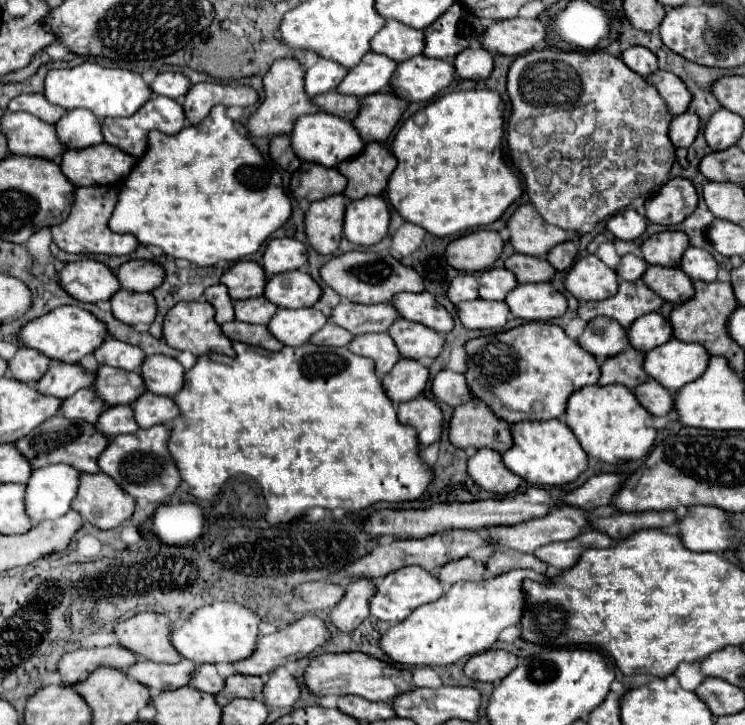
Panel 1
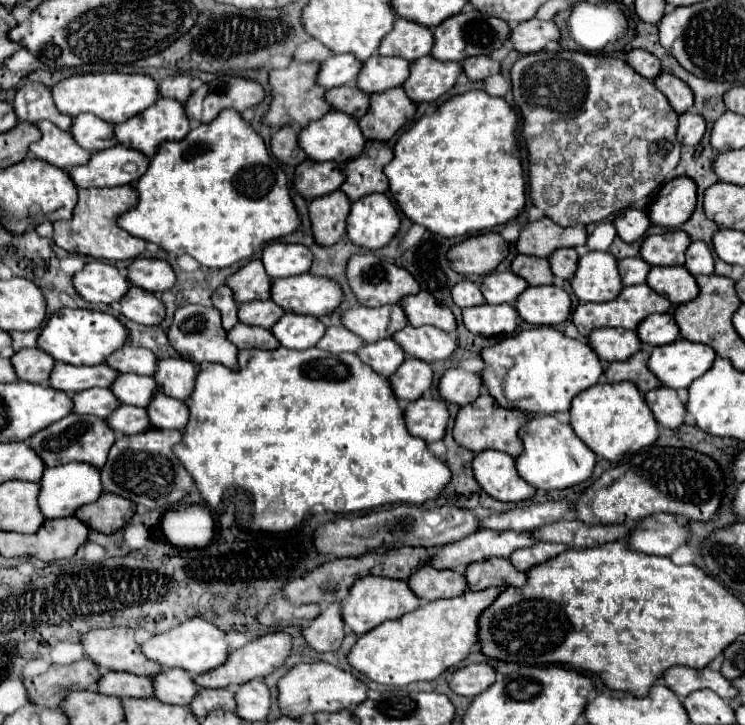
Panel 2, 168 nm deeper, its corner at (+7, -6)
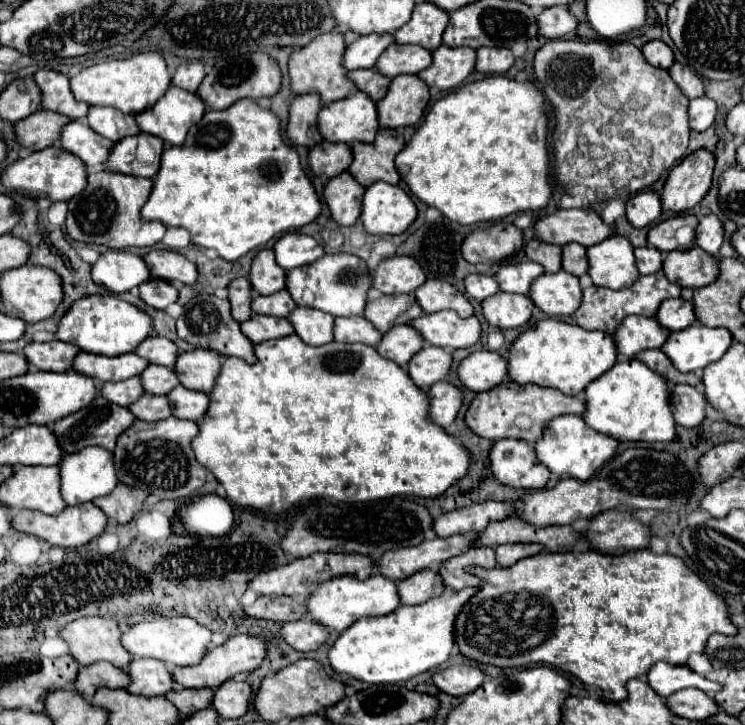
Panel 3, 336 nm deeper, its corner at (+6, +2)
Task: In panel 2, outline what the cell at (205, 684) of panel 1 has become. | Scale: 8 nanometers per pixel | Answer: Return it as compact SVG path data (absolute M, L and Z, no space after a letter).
M161 670L153 676L153 684L153 696L167 704L189 706L191 700L199 694L199 686L193 682L191 674L185 674L185 670Z

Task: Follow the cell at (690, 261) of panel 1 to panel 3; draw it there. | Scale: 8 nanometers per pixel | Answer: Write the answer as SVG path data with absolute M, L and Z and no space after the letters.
M708 214L700 218L696 230L696 244L708 254L716 254L724 242L724 224L716 214Z

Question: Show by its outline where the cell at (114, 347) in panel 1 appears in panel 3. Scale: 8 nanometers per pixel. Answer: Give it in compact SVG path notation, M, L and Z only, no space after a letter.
M150 336L148 340L142 342L142 346L138 346L134 350L136 354L148 358L152 364L162 364L162 366L168 366L172 368L174 362L178 360L178 354L180 354L180 348L168 340L168 338L160 338L160 336Z

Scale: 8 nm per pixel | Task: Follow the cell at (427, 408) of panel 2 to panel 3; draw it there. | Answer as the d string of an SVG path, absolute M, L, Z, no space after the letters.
M436 382L428 388L430 398L430 416L442 428L448 428L460 412L462 406L462 390L450 382Z

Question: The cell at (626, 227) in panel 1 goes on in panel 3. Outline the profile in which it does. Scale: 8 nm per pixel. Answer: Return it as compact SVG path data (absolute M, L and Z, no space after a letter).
M644 190L626 202L626 216L630 224L636 228L652 224L660 214L662 214L662 202L658 192Z

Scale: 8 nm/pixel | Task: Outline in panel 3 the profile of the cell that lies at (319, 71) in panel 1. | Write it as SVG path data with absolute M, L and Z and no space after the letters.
M370 34L362 36L356 42L352 42L346 48L344 54L344 66L346 70L356 70L356 68L372 68L378 60L378 56L394 44L392 34Z

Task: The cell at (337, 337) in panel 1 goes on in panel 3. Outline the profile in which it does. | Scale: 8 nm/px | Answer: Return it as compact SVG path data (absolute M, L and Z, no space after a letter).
M364 316L336 318L334 340L336 342L364 342L364 344L376 346L382 340L382 332L378 332L374 324L366 320Z

